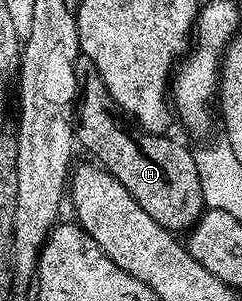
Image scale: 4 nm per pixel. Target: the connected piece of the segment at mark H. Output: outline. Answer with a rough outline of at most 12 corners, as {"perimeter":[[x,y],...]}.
{"perimeter":[[78,56],[75,135],[170,231],[207,208],[194,150],[142,133]]}

